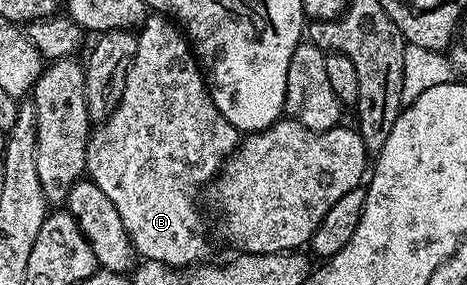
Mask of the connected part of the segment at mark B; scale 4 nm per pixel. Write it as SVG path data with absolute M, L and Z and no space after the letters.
M149 16L139 27L136 55L120 102L110 117L91 131L86 174L118 208L141 259L187 268L207 259L208 254L196 193L215 179L241 141L241 131L218 112L181 27L167 17Z

